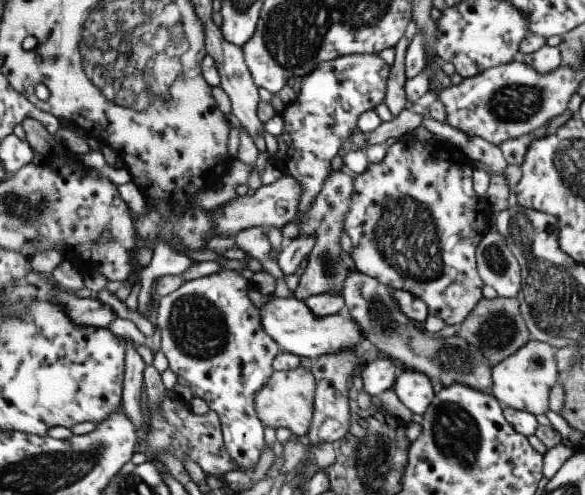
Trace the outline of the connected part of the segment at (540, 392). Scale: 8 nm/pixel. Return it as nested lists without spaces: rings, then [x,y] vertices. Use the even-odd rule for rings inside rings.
[[[530,339],[523,347],[517,349],[494,365],[492,370],[493,395],[498,401],[503,401],[507,406],[527,411],[533,415],[545,414],[549,411],[549,391],[558,383],[559,369],[555,362],[557,349],[551,344],[535,339]]]

